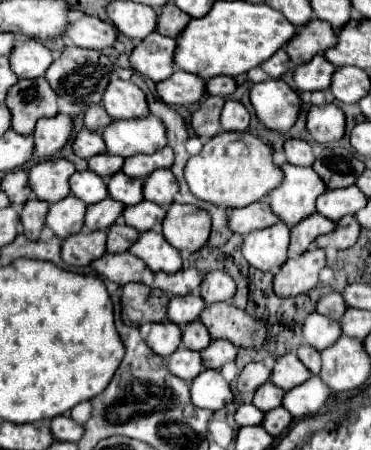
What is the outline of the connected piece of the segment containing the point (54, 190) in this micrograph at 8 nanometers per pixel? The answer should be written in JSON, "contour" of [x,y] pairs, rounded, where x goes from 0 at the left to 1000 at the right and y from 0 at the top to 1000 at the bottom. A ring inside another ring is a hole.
{"contour":[[[170,349],[127,353],[78,376],[78,411],[100,442],[148,451],[186,433],[186,393],[202,384],[191,358]]]}

